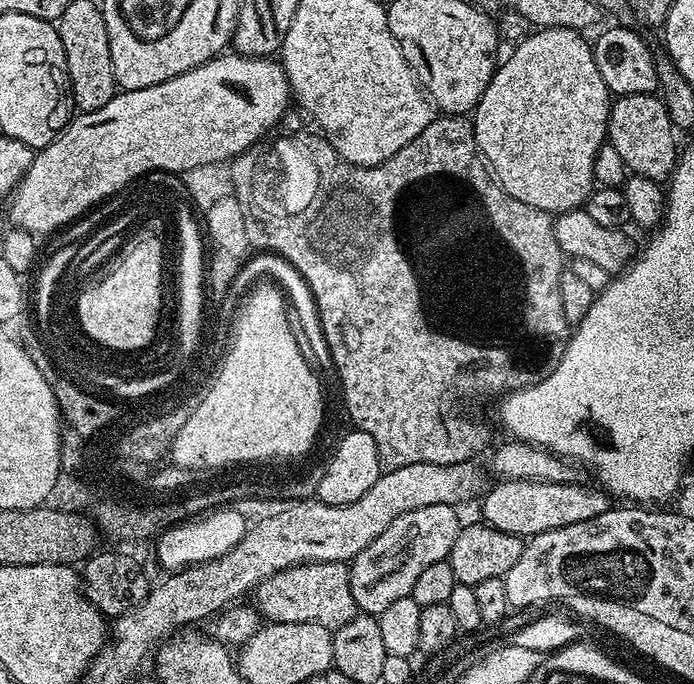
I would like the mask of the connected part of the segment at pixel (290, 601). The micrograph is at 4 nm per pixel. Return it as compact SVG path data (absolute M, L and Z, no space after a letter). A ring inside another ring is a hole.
M310 562L295 564L276 574L270 574L254 589L254 607L269 624L310 622L330 629L346 626L358 615L354 593L350 590L348 564L338 562Z

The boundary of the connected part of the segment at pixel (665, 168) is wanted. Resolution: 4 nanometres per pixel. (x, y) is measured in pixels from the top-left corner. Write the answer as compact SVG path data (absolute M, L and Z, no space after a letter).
M647 92L626 94L613 99L608 119L607 143L618 150L618 155L622 157L622 162L626 162L629 173L657 182L667 181L675 170L678 159L676 135L678 129L659 95Z

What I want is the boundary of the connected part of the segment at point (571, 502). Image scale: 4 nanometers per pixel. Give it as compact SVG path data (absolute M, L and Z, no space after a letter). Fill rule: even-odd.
M500 480L493 483L479 501L483 523L494 530L531 538L558 530L562 526L574 526L574 522L586 522L586 518L598 518L610 506L609 493L599 487L587 488L581 482L559 484L542 480Z

